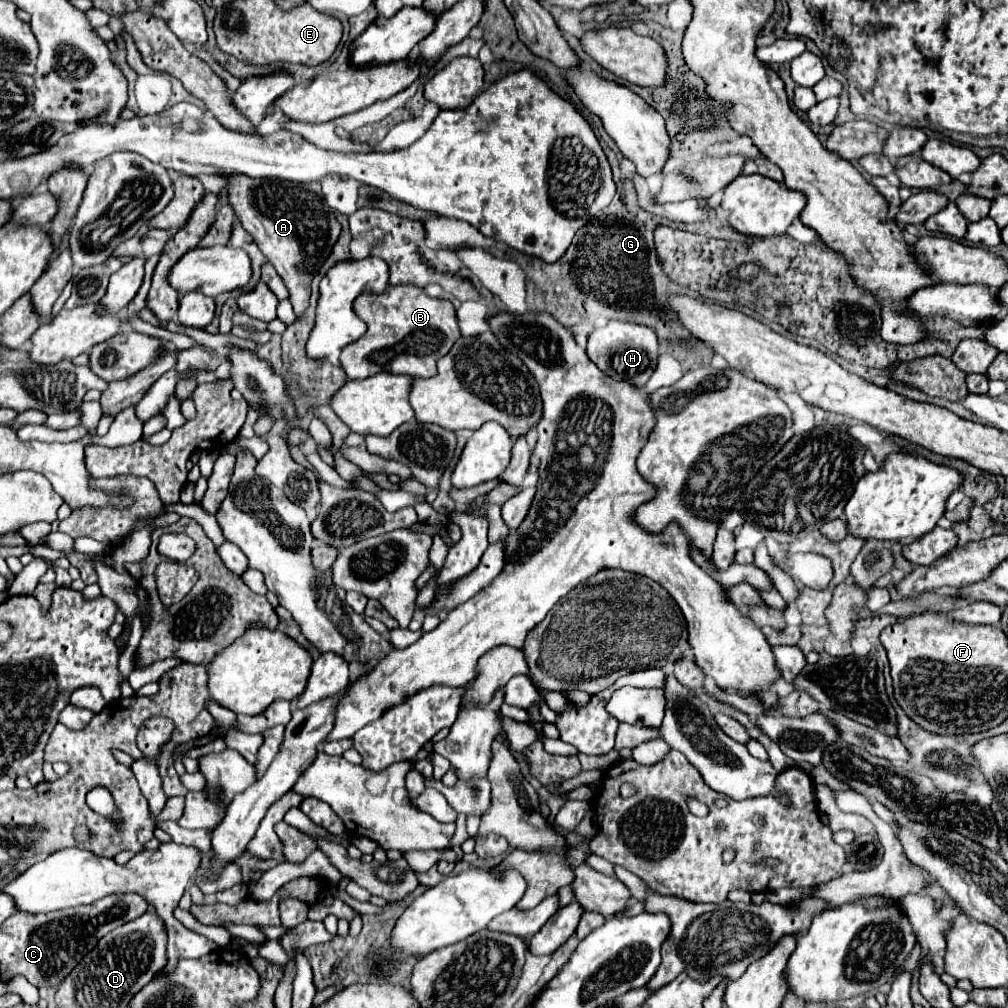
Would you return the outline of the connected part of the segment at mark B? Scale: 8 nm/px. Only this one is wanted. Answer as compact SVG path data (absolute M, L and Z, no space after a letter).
M398 285L388 287L380 295L360 295L354 301L354 313L368 325L368 331L342 349L340 365L348 379L366 379L376 373L432 377L436 375L436 361L460 337L452 303L432 299L418 287Z

